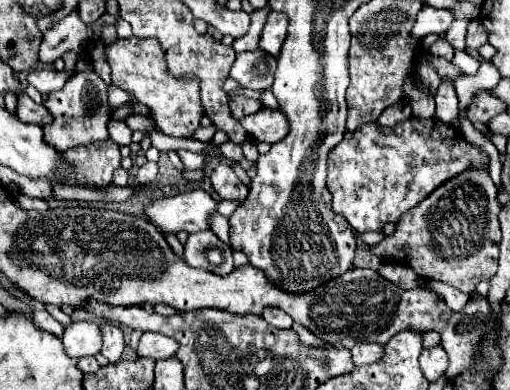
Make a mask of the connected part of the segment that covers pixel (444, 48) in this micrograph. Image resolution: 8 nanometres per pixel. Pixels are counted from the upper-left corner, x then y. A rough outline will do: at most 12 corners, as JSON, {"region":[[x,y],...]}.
{"region":[[444,37],[430,45],[430,53],[452,61],[454,49]]}

